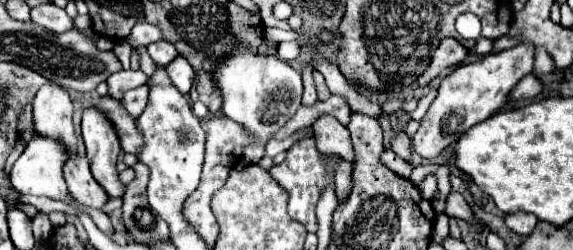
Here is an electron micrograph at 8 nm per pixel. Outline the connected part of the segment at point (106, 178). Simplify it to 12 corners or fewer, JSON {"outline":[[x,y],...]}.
{"outline":[[100,108],[82,110],[82,136],[92,176],[108,196],[124,196],[116,172],[122,150]]}

